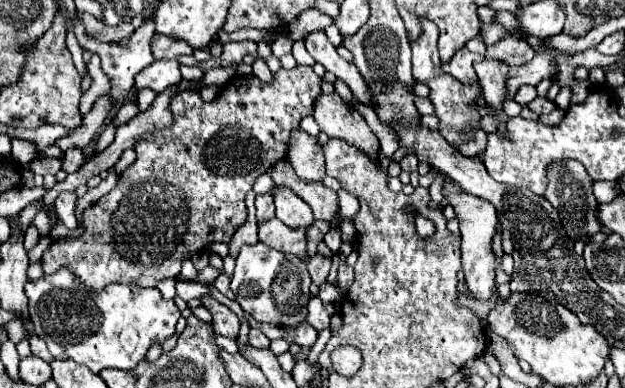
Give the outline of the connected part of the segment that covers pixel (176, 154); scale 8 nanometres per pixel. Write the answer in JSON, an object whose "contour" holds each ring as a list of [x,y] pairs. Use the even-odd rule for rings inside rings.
{"contour":[[[296,66],[292,70],[280,70],[274,74],[274,80],[270,84],[258,80],[256,76],[236,76],[230,84],[230,88],[222,88],[220,90],[220,96],[216,96],[212,102],[204,102],[198,94],[194,92],[178,92],[174,96],[174,102],[172,102],[172,114],[174,114],[174,126],[170,126],[170,130],[162,130],[160,136],[156,136],[156,140],[142,140],[138,142],[138,146],[134,146],[136,150],[136,162],[132,166],[128,166],[120,178],[118,178],[118,184],[112,192],[108,192],[106,196],[102,196],[96,204],[92,204],[90,208],[84,210],[84,222],[86,222],[86,228],[82,232],[82,236],[78,238],[62,238],[62,242],[52,242],[44,256],[42,256],[42,270],[44,274],[54,274],[56,270],[60,268],[68,268],[72,274],[76,274],[84,286],[100,292],[102,288],[106,288],[108,284],[134,284],[134,286],[156,286],[162,278],[176,278],[180,274],[180,266],[182,266],[182,260],[188,258],[188,256],[194,256],[202,250],[206,250],[210,244],[214,242],[230,242],[232,234],[246,222],[246,192],[250,192],[254,180],[260,176],[260,174],[266,174],[270,168],[272,168],[272,158],[284,158],[286,156],[286,142],[290,138],[290,130],[298,128],[300,120],[308,114],[312,114],[312,106],[314,106],[314,98],[320,94],[320,84],[322,84],[322,78],[310,68],[310,66]],[[92,232],[108,232],[112,234],[110,236],[110,242],[108,238],[102,240],[102,238],[90,238]]]}

